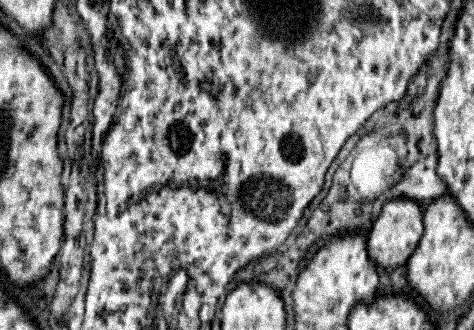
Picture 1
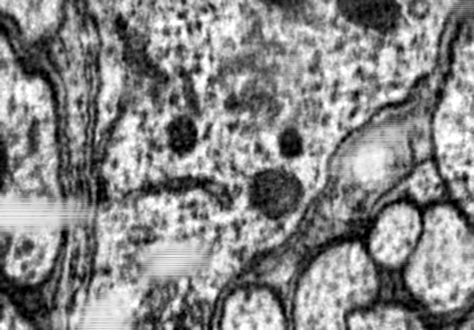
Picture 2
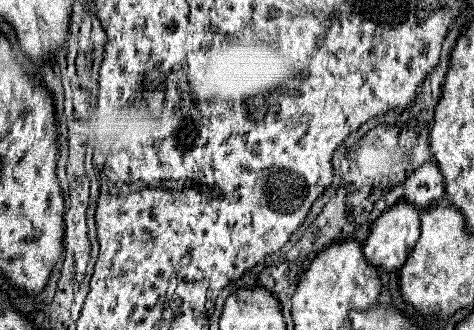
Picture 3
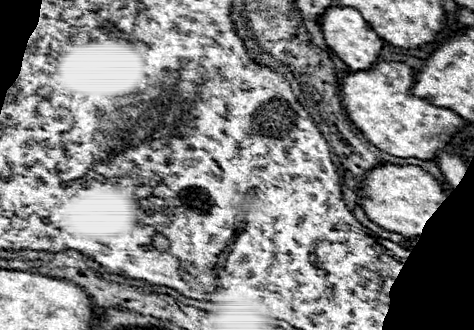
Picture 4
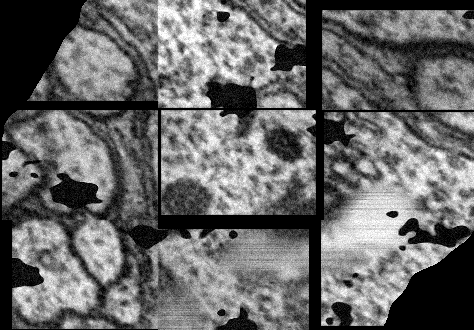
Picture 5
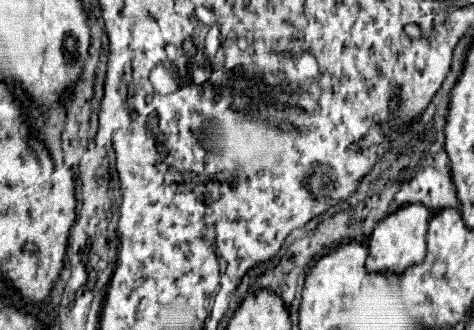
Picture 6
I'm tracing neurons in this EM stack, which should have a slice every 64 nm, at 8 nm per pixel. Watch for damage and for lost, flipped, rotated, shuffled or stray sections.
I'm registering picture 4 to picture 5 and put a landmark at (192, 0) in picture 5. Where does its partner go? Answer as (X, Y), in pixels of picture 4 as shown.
(320, 308)

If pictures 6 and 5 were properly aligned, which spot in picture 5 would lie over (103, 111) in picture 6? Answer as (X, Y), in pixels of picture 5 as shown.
(361, 103)

